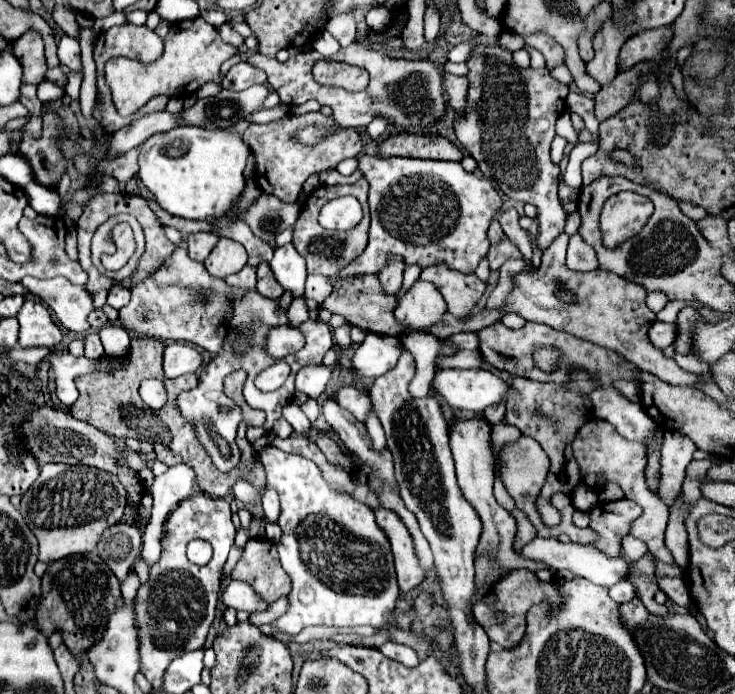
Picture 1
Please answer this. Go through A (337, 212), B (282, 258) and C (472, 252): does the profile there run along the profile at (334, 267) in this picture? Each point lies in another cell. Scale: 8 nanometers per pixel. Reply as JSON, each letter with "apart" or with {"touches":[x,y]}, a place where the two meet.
{"A":{"touches":[359,203]},"B":{"touches":[301,256]},"C":{"touches":[354,259]}}

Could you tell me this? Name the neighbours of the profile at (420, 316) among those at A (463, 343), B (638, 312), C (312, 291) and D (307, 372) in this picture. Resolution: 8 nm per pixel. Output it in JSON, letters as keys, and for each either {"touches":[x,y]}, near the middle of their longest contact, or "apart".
{"A":"apart","B":{"touches":[435,323]},"C":"apart","D":"apart"}

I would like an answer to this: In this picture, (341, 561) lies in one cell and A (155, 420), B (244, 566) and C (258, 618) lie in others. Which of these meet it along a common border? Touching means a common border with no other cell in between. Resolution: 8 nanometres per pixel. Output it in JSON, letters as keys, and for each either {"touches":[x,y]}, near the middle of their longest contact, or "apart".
{"A":{"touches":[263,467]},"B":{"touches":[283,568]},"C":{"touches":[285,610]}}

